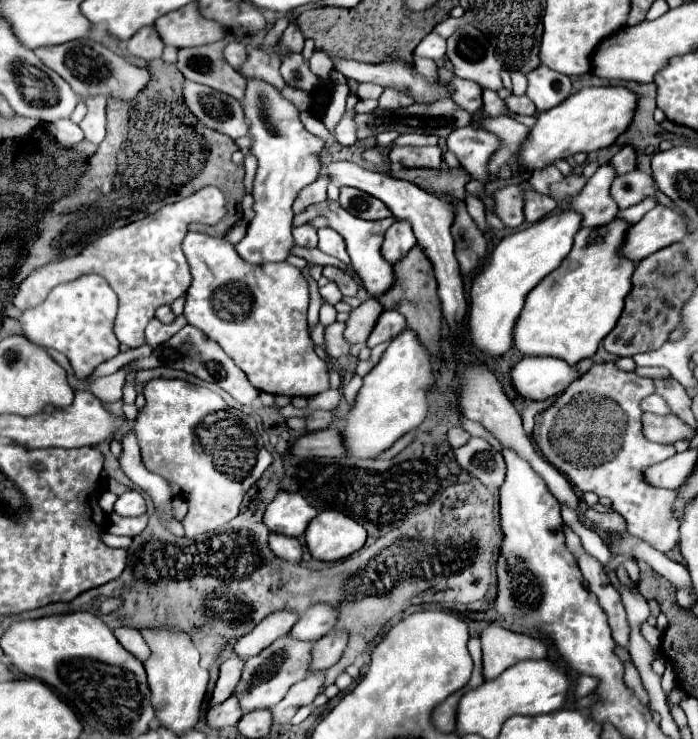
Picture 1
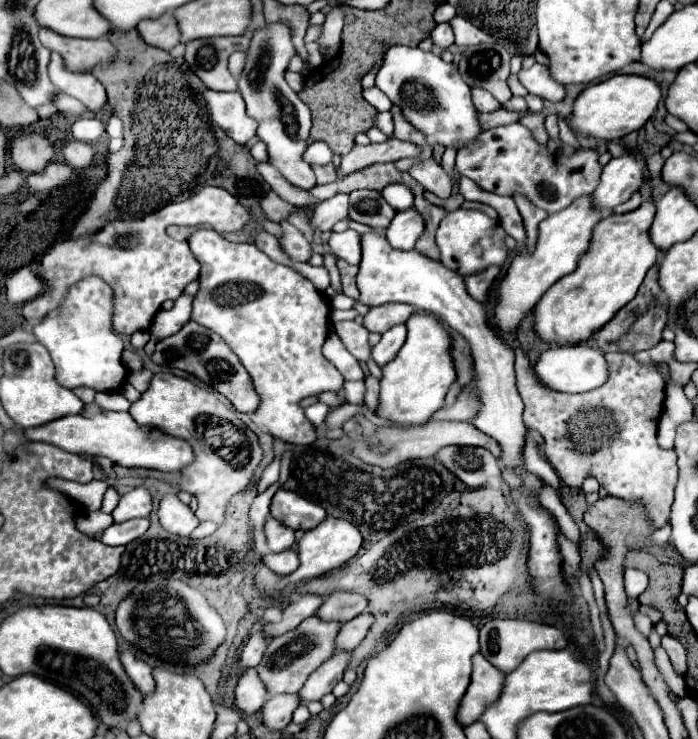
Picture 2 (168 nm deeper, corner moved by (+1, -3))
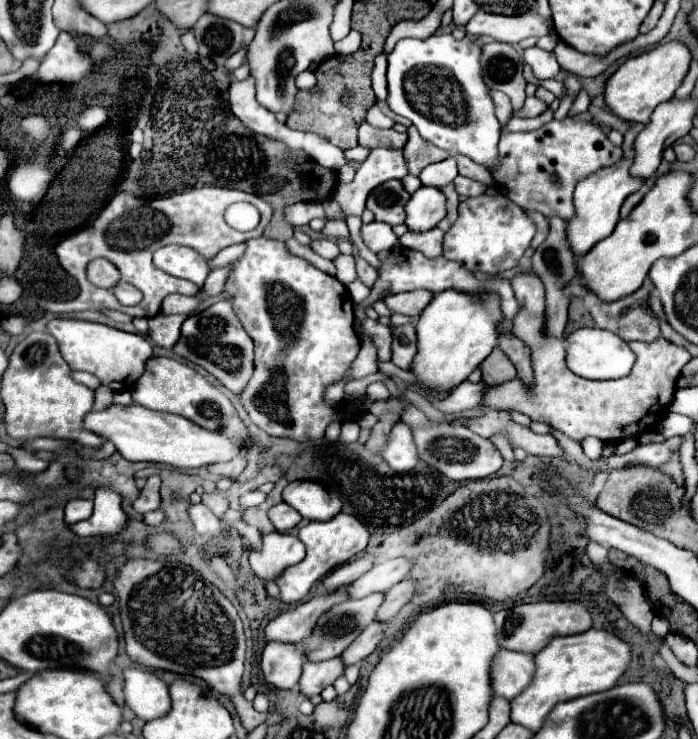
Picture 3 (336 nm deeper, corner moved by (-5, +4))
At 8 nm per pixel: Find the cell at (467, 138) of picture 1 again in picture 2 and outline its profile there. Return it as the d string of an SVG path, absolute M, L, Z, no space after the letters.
M520 122L482 132L476 144L458 150L456 168L462 176L474 180L484 190L502 196L524 194L536 208L542 208L548 214L566 208L576 200L576 196L592 194L600 184L602 174L596 150L574 150L570 146L562 146L562 162L558 162L558 152L552 152L548 146L540 146L532 132Z

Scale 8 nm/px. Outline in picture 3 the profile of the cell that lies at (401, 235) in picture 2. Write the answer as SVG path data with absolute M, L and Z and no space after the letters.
M420 187L406 203L406 227L408 231L430 231L446 215L446 199L440 189Z

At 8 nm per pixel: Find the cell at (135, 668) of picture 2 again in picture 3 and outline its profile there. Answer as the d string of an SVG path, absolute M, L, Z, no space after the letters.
M124 669L124 695L126 705L144 721L152 721L170 711L168 685L152 671Z

